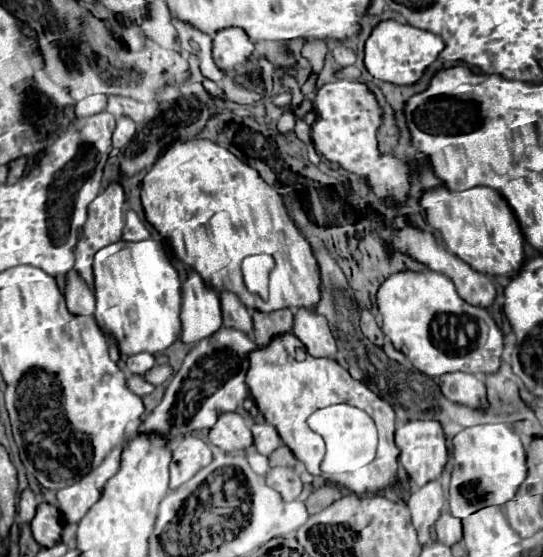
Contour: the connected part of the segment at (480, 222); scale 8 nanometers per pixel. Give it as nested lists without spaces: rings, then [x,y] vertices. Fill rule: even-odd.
[[[445,186],[425,188],[419,200],[431,228],[439,230],[445,246],[477,272],[491,276],[513,276],[523,266],[523,234],[503,196],[487,186],[453,192]]]

